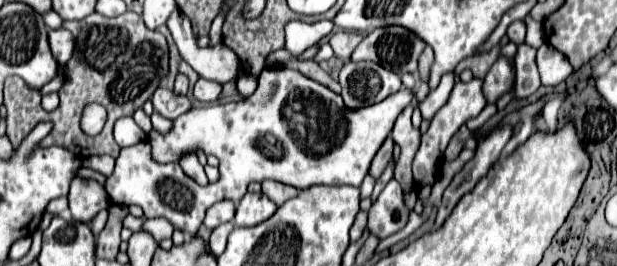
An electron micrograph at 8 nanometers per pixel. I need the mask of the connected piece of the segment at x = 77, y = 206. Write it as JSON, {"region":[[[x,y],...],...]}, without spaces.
{"region":[[[80,177],[72,179],[68,201],[70,201],[72,219],[80,221],[80,223],[90,223],[98,211],[102,211],[110,205],[106,191],[102,189],[100,183],[86,181]]]}

